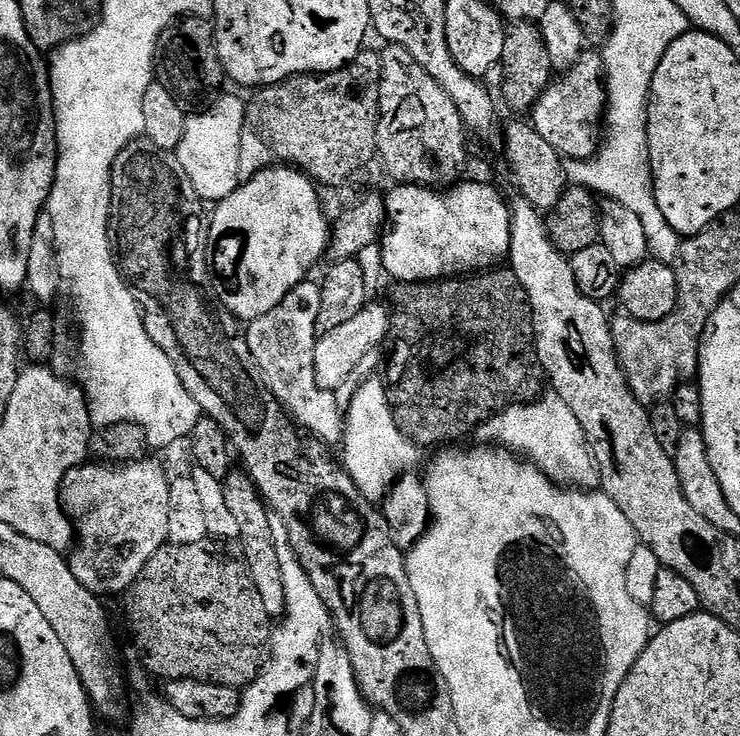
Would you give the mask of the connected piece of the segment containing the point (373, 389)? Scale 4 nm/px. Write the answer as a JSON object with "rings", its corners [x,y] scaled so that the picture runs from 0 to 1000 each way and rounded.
{"rings":[[[504,508],[492,516],[465,560],[465,625],[462,635],[488,674],[499,682],[518,681],[542,647],[562,639],[569,610],[538,584],[526,549],[526,529]]]}

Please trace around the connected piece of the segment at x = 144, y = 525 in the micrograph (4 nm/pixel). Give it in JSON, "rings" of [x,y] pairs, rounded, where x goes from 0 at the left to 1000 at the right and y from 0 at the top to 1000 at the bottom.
{"rings":[[[205,624],[182,625],[180,630],[164,630],[161,633],[139,628],[115,628],[108,635],[88,644],[86,654],[81,662],[81,685],[86,689],[86,696],[93,707],[96,707],[97,716],[103,719],[100,743],[95,750],[95,765],[100,785],[105,785],[105,791],[111,791],[111,796],[116,796],[116,802],[131,807],[142,807],[141,804],[172,806],[173,798],[182,791],[186,780],[192,780],[197,764],[203,764],[203,758],[208,758],[208,753],[214,746],[228,738],[226,720],[228,719],[230,647],[222,643],[222,636],[214,626]]]}

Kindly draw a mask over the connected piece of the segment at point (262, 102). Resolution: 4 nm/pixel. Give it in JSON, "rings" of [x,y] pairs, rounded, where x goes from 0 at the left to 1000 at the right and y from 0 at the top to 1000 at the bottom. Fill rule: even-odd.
{"rings":[[[489,68],[478,77],[474,84],[465,92],[458,92],[450,98],[435,98],[431,101],[418,101],[415,103],[393,103],[391,109],[382,109],[374,114],[364,114],[361,120],[353,120],[345,126],[346,130],[332,141],[332,168],[339,178],[349,182],[349,188],[354,188],[354,193],[359,193],[359,198],[365,198],[369,213],[374,219],[382,220],[385,224],[393,226],[411,235],[418,245],[428,251],[439,250],[443,255],[454,255],[458,250],[465,250],[497,216],[508,212],[508,173],[514,164],[514,71],[497,71]]]}

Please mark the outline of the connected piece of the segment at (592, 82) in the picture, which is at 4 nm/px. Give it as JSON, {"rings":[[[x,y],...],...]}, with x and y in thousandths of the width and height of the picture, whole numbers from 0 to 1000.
{"rings":[[[791,68],[773,90],[753,102],[731,126],[718,149],[716,167],[762,217],[797,217],[811,200],[820,144],[816,77],[809,69]]]}

